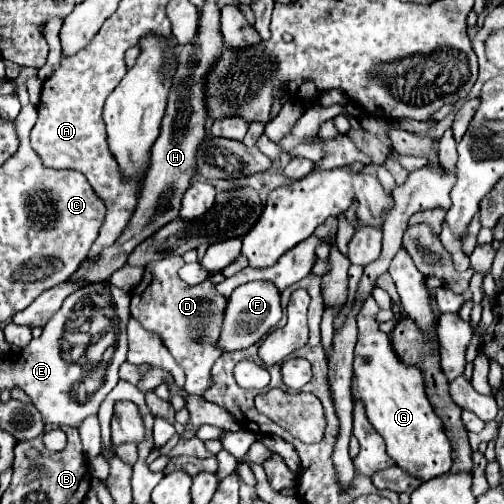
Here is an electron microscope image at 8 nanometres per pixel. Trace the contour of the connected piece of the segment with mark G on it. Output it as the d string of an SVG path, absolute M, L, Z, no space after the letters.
M368 295L356 315L358 341L354 349L352 397L354 403L364 405L370 425L386 441L386 451L396 461L396 465L406 469L410 475L428 481L450 471L450 441L444 435L440 417L434 413L434 407L428 401L422 371L398 357L390 335L380 331L380 323L376 321L378 311L378 303L372 295Z

